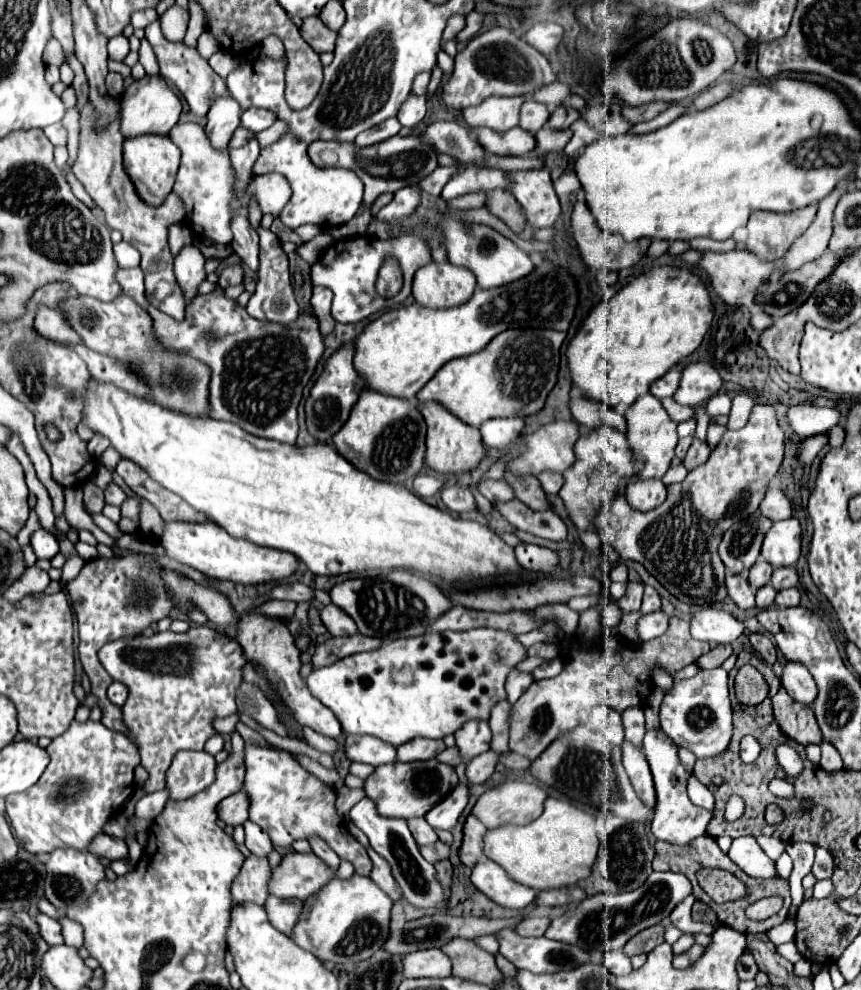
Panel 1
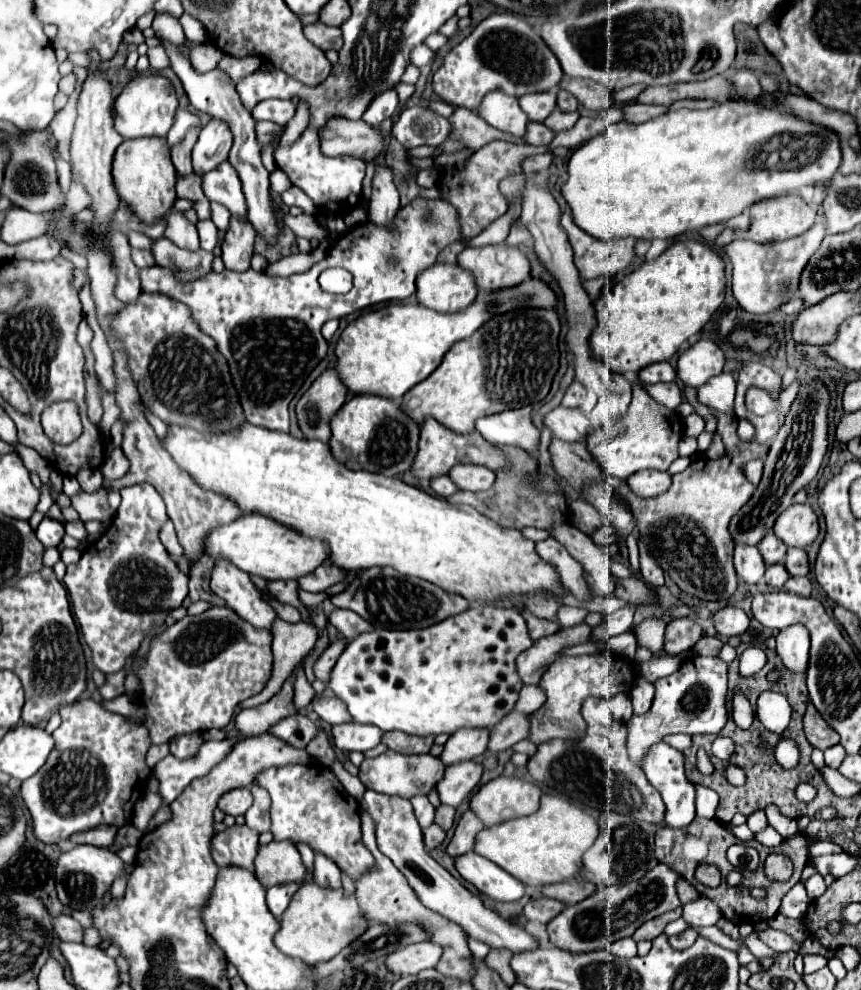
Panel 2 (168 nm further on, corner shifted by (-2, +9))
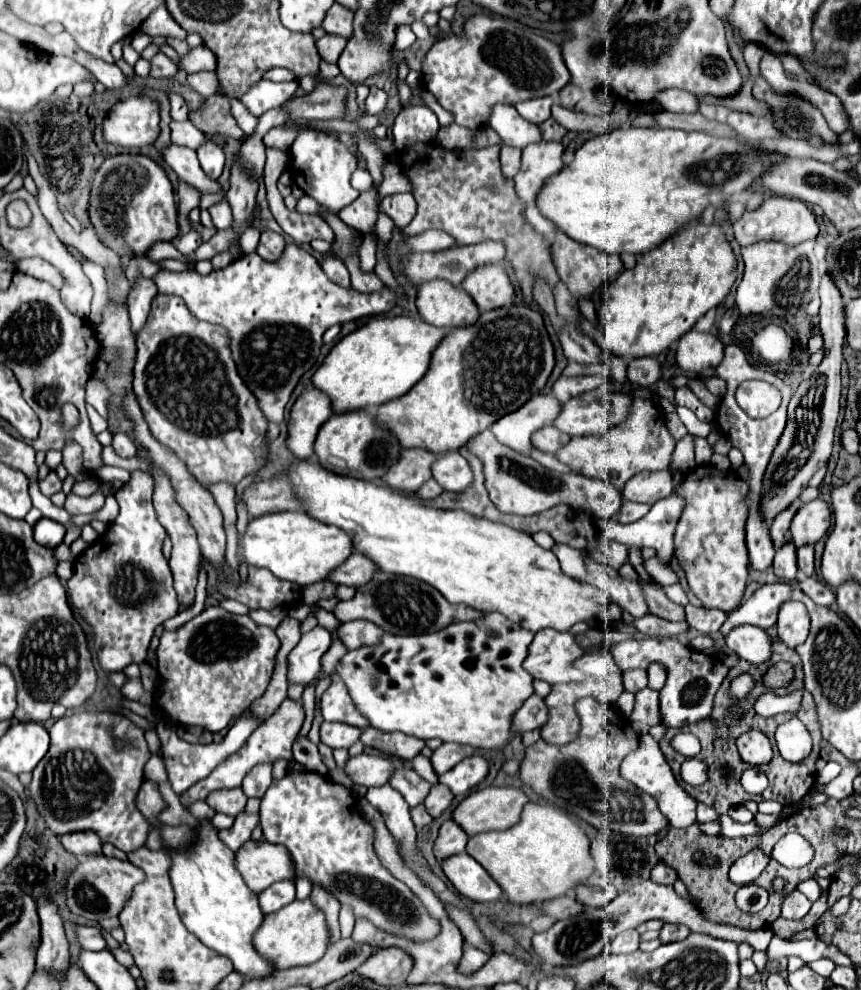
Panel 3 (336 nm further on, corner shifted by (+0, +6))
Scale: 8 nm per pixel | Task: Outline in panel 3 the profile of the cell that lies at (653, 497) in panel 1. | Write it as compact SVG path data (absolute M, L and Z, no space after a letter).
M656 471L656 473L638 473L632 477L622 491L622 497L626 501L636 501L636 503L648 503L654 505L656 501L668 497L674 491L672 485L672 475L670 471Z

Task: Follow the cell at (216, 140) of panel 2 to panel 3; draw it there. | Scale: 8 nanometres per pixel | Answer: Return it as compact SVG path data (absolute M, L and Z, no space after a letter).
M206 141L198 149L198 159L200 159L200 167L204 169L204 173L210 179L218 179L222 175L222 171L224 171L224 151L214 141Z

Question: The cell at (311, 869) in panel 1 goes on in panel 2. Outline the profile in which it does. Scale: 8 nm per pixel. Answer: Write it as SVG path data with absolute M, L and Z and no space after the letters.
M272 840L270 844L258 850L256 862L256 878L264 888L288 882L304 882L306 866L294 842Z

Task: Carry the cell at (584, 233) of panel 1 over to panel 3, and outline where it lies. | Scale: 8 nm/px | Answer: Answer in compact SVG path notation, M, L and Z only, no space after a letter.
M558 231L554 235L550 257L552 257L552 263L556 267L556 273L558 273L560 281L568 287L568 291L574 299L594 295L594 291L600 287L600 281L602 283L612 281L612 277L616 277L622 271L622 261L620 261L618 255L608 255L604 251L598 251L596 247L576 243L576 241L568 239L562 231Z

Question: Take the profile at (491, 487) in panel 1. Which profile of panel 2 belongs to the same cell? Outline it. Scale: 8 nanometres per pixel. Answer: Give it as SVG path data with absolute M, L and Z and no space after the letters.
M458 464L448 474L450 478L454 478L460 490L470 490L470 492L488 490L496 480L496 474L492 470L478 464Z

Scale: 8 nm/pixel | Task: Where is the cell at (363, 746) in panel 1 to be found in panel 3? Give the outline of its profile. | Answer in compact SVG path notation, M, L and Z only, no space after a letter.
M322 721L320 725L320 741L332 749L340 749L340 747L350 747L354 741L360 739L360 729L352 727L352 725L344 725L344 723L328 723Z

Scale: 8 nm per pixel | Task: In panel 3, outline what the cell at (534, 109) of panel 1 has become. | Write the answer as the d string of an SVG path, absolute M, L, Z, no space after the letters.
M540 97L540 99L530 99L530 101L522 101L516 105L516 111L528 119L530 123L544 123L550 117L550 107L552 107L552 99L550 97Z

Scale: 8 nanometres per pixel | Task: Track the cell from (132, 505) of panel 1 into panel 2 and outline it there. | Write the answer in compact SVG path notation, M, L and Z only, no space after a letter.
M150 484L126 486L120 490L120 494L122 504L116 510L116 518L112 520L110 528L102 534L98 542L92 542L82 552L80 562L68 566L64 576L64 586L70 594L74 614L80 622L80 630L92 650L92 662L104 674L114 674L122 670L126 658L138 650L148 630L154 626L162 626L170 610L178 608L188 594L188 578L178 570L176 562L172 562L158 538L158 532L168 518L162 496Z

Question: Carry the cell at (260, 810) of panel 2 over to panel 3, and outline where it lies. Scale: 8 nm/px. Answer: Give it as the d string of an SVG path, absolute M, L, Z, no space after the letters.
M260 763L254 765L248 775L242 781L242 791L246 793L246 797L262 797L266 793L266 789L272 785L272 765L268 763Z

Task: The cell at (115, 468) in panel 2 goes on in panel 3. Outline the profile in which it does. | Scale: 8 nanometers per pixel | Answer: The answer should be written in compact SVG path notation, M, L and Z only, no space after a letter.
M116 433L112 447L116 449L116 453L120 457L134 457L136 455L136 445L130 441L130 437L126 433Z

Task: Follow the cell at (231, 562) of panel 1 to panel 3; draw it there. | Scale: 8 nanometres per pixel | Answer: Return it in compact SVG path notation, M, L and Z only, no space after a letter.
M280 511L252 519L240 543L244 547L248 565L270 569L278 579L286 579L298 585L324 581L354 551L352 537L348 533L298 511Z

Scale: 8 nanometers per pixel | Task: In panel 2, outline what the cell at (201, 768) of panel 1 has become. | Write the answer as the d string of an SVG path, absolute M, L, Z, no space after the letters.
M186 734L186 736L170 742L170 754L180 760L186 760L186 758L196 756L202 744L204 744L204 740L200 734Z

